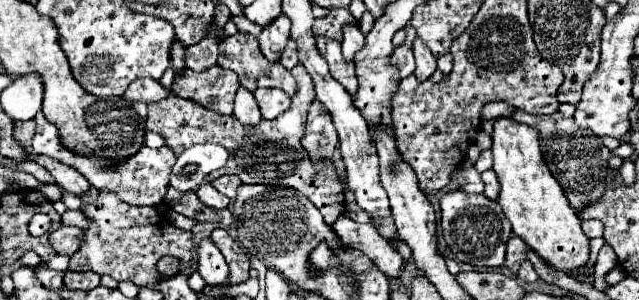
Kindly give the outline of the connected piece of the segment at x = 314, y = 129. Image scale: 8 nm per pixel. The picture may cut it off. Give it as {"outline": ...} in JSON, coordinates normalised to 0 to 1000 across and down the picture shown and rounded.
{"outline":[[[502,337],[487,343],[471,483],[490,550],[521,543],[521,517],[531,497],[531,457],[518,383]]]}

